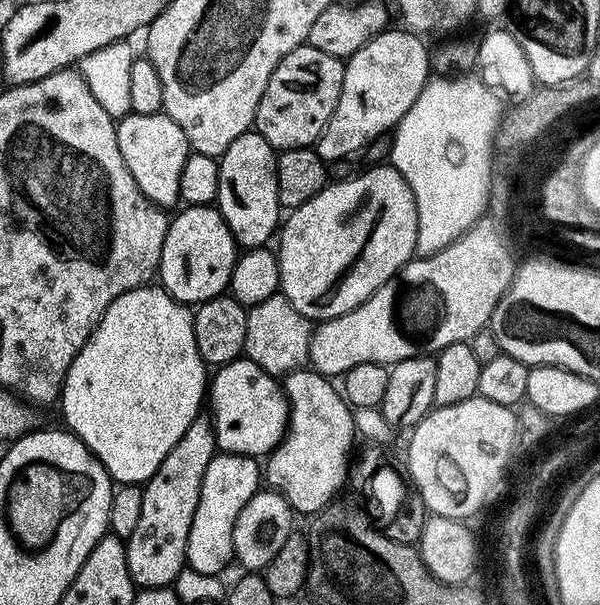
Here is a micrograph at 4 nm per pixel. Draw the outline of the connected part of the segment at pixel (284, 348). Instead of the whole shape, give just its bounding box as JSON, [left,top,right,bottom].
[243,292,313,378]

